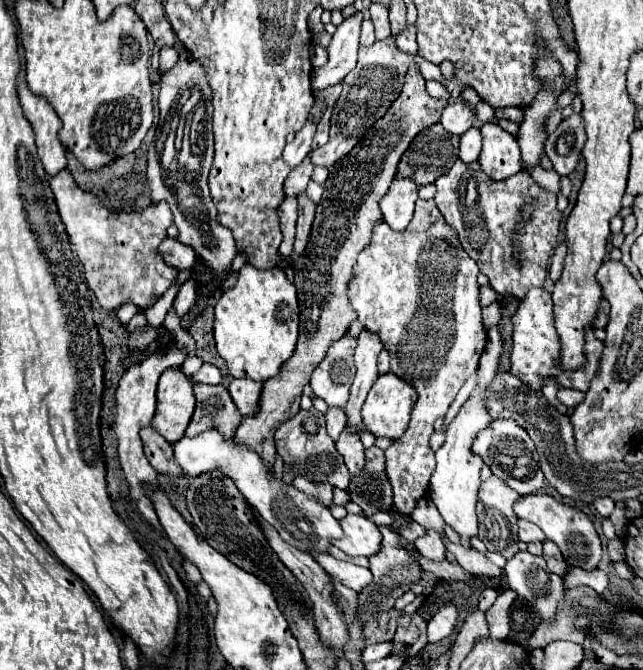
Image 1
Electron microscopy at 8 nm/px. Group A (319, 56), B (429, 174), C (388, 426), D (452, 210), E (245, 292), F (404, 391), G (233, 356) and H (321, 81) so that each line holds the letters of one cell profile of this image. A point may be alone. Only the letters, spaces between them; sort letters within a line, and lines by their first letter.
A
B
C F
D
E G
H

